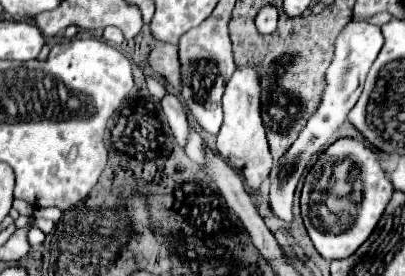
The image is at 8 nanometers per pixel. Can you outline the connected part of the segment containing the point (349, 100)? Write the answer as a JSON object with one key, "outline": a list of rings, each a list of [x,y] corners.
{"outline":[[[347,24],[341,30],[341,34],[337,38],[337,46],[335,46],[333,64],[329,66],[327,76],[325,76],[327,86],[325,86],[321,104],[319,104],[317,112],[311,116],[311,120],[305,124],[297,142],[289,148],[289,152],[285,152],[285,156],[277,164],[279,166],[277,188],[275,188],[277,192],[273,190],[273,194],[269,198],[269,204],[271,204],[271,210],[275,212],[275,216],[281,218],[285,224],[289,224],[293,220],[291,204],[293,204],[293,194],[295,194],[295,188],[297,188],[297,182],[299,182],[303,170],[313,166],[317,156],[331,144],[331,136],[343,124],[349,110],[357,102],[357,98],[363,90],[365,76],[367,76],[371,64],[375,62],[381,46],[383,46],[383,34],[381,34],[381,28],[375,26],[375,24]]]}

